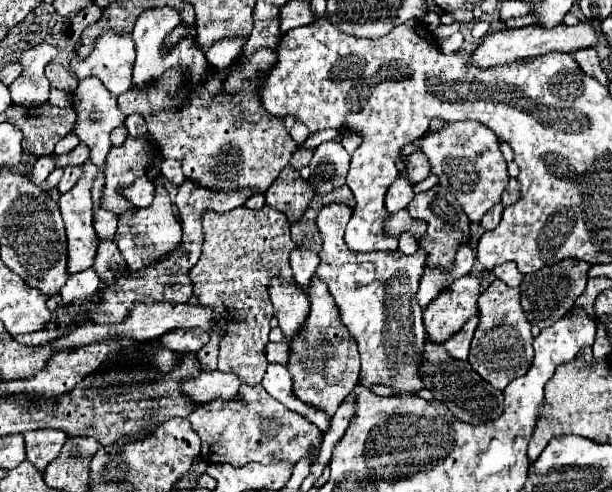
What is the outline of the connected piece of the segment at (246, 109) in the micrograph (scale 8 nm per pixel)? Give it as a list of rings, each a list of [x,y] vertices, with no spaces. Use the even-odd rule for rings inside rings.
[[[260,48],[248,62],[236,66],[238,72],[234,72],[234,64],[224,70],[210,68],[202,88],[188,96],[178,110],[168,108],[168,96],[184,86],[184,76],[180,70],[170,70],[148,90],[124,92],[118,98],[118,108],[126,116],[134,112],[144,116],[148,136],[152,136],[156,148],[164,158],[178,160],[188,180],[216,190],[250,186],[264,192],[276,180],[278,172],[288,166],[290,156],[298,148],[284,124],[264,112],[256,84],[252,82],[258,74],[266,74],[274,62],[276,52]]]

